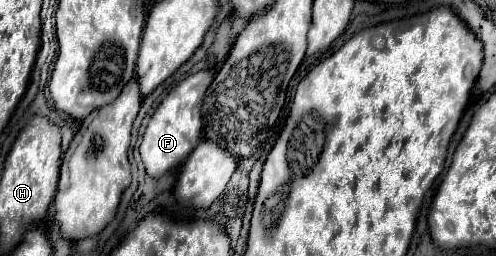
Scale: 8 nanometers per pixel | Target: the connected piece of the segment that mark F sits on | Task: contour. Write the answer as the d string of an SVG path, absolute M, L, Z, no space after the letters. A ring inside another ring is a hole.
M198 71L178 83L158 105L154 115L150 117L142 143L140 143L140 157L146 165L146 173L150 177L162 177L172 167L178 167L186 161L190 151L202 141L202 99L206 89L214 79L212 71Z

